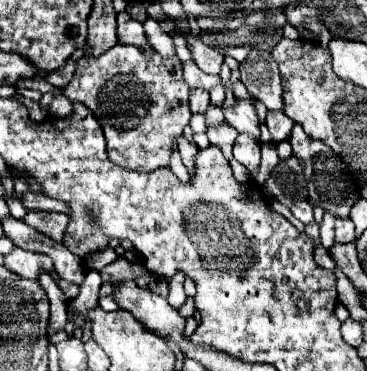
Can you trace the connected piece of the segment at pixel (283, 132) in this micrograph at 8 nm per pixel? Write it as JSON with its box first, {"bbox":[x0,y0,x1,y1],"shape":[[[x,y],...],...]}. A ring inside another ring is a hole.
{"bbox":[266,111,294,143],"shape":[[[268,111],[266,127],[270,129],[270,133],[276,139],[276,143],[280,143],[290,135],[290,131],[294,127],[294,121],[288,115],[284,115],[282,111]]]}

